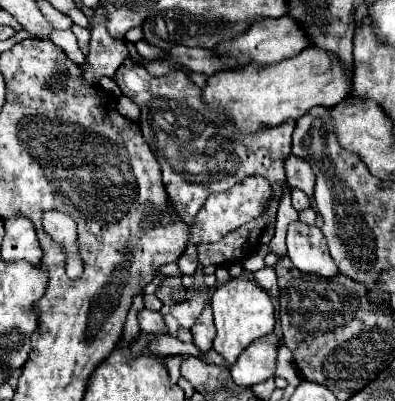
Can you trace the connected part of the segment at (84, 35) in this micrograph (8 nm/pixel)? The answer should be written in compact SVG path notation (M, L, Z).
M72 26L70 28L72 32L74 32L74 36L76 36L76 40L78 40L78 46L80 46L80 50L84 52L84 54L88 54L88 40L90 40L90 30L88 28L80 28L80 26Z

